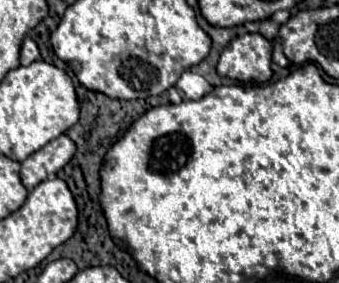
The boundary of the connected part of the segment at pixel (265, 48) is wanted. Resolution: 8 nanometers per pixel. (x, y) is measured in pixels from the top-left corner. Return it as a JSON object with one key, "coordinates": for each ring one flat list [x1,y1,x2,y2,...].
{"coordinates":[[260,33,236,37,222,51,218,75,242,83,266,83,272,77,272,45]]}

